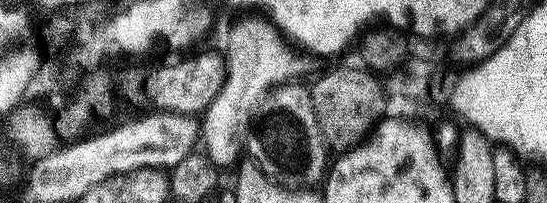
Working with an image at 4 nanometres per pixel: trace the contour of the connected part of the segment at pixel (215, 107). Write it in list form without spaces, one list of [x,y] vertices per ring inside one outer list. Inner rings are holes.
[[[262,16],[243,18],[246,19],[236,23],[226,38],[226,82],[200,118],[201,145],[206,145],[205,155],[218,168],[230,166],[237,160],[238,154],[230,150],[230,142],[247,141],[255,121],[254,109],[261,107],[267,94],[279,86],[297,83],[305,74],[319,73],[319,59],[306,52],[295,52],[273,22]]]

